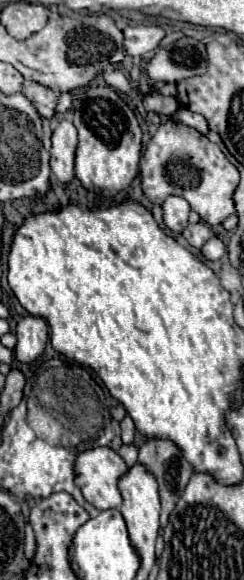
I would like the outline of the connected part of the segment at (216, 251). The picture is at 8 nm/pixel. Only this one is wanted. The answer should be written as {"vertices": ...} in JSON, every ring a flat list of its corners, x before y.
{"vertices":[[212,237,212,239,206,241,204,247,202,247,202,255,204,255,208,261,222,259,224,253,226,253,226,247,224,247,224,243,222,243,218,237]]}

